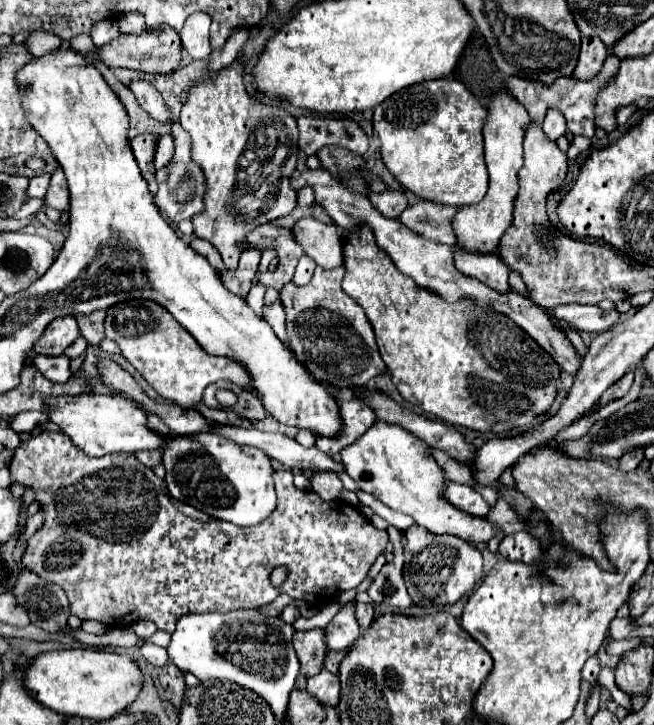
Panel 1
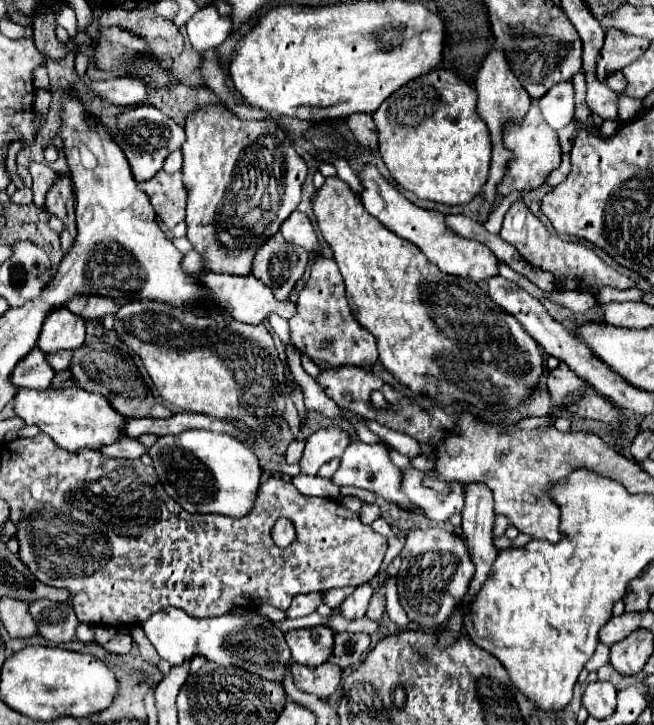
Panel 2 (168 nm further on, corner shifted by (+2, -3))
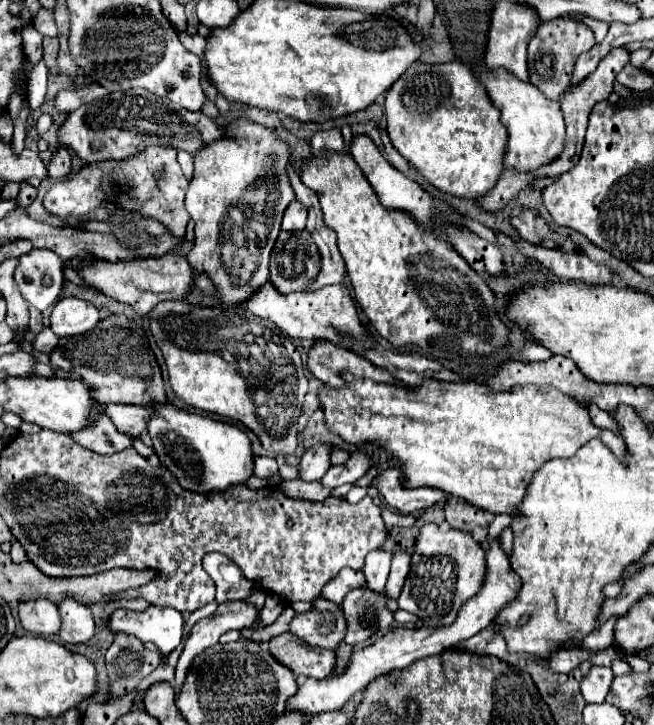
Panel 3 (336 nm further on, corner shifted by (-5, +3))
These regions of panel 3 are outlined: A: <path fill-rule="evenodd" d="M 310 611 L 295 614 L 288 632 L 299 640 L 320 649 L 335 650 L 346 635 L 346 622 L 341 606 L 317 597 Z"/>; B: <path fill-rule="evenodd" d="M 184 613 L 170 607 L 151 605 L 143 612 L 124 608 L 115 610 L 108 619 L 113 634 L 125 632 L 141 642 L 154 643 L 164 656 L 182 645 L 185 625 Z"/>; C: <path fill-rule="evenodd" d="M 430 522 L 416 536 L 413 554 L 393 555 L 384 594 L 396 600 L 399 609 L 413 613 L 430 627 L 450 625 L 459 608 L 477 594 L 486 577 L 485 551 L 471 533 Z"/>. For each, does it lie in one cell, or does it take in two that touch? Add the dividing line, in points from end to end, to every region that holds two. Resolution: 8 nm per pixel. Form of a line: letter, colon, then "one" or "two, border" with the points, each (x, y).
A: one
B: one
C: two, border (410, 555), (409, 570), (396, 600)

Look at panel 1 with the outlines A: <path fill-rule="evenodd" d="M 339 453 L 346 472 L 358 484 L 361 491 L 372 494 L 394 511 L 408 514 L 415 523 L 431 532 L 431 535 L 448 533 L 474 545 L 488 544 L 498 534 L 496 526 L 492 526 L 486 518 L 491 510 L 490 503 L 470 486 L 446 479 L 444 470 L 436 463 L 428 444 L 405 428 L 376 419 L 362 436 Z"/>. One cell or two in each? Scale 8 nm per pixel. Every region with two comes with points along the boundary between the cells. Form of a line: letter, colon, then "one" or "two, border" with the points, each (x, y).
A: two, border (449, 481), (445, 486), (444, 496), (456, 507), (460, 507), (470, 514), (485, 518)

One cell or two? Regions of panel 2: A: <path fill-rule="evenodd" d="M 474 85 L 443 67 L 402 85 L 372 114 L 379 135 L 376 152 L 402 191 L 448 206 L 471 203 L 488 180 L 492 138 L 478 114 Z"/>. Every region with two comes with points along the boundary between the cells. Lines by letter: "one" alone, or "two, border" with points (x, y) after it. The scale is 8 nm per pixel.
A: one

